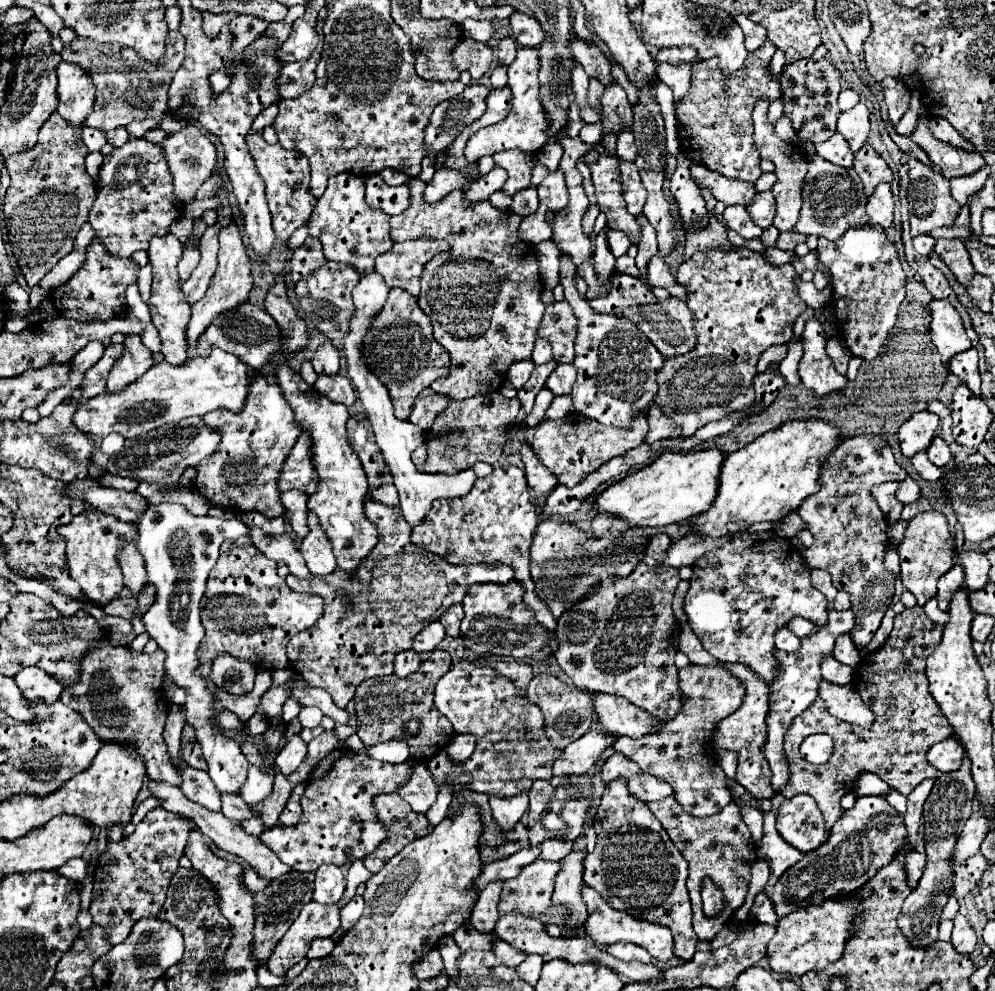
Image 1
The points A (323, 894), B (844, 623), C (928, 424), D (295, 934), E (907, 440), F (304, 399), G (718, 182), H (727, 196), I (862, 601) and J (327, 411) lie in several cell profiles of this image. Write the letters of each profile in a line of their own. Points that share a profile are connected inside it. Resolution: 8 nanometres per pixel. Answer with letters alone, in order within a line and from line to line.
A
B
C E
D
F J
G H
I

